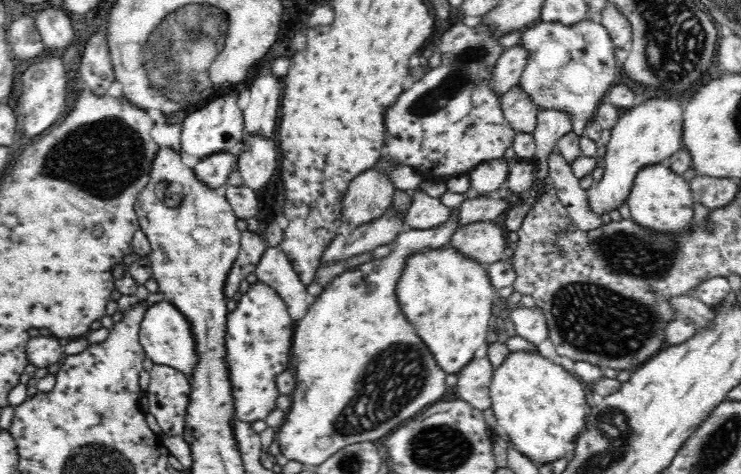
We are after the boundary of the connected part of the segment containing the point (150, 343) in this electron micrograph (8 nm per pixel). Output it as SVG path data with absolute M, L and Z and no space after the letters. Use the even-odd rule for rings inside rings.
M167 300L150 306L140 324L140 342L144 347L144 352L155 364L179 370L186 375L188 380L192 381L196 366L200 362L200 357L196 353L196 338L190 321L176 306Z

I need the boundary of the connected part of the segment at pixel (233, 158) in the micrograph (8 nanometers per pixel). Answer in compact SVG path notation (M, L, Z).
M220 151L202 157L194 167L196 176L211 188L222 186L237 170L239 155L234 151Z

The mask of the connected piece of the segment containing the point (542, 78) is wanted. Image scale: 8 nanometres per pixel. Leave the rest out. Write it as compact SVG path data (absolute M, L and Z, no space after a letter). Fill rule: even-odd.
M588 18L579 20L572 24L562 23L560 21L546 21L533 30L525 33L520 46L530 50L531 56L528 67L524 70L521 82L518 85L524 87L534 103L543 108L557 108L565 110L571 114L574 119L573 131L582 136L584 127L593 120L596 108L600 107L600 100L609 92L616 82L620 69L617 67L615 58L615 47L612 45L610 34L601 24L591 21Z

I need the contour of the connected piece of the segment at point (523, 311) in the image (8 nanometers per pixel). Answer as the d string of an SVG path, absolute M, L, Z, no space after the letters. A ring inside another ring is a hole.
M536 304L531 308L519 305L511 309L509 322L515 326L518 336L536 346L548 338L548 323Z

